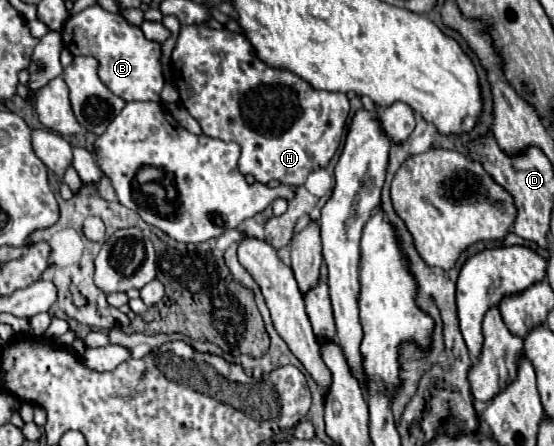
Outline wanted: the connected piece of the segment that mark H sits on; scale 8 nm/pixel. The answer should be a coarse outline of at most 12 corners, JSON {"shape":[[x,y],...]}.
{"shape":[[183,25],[181,105],[239,143],[239,171],[303,185],[347,95],[265,65],[227,29]]}

